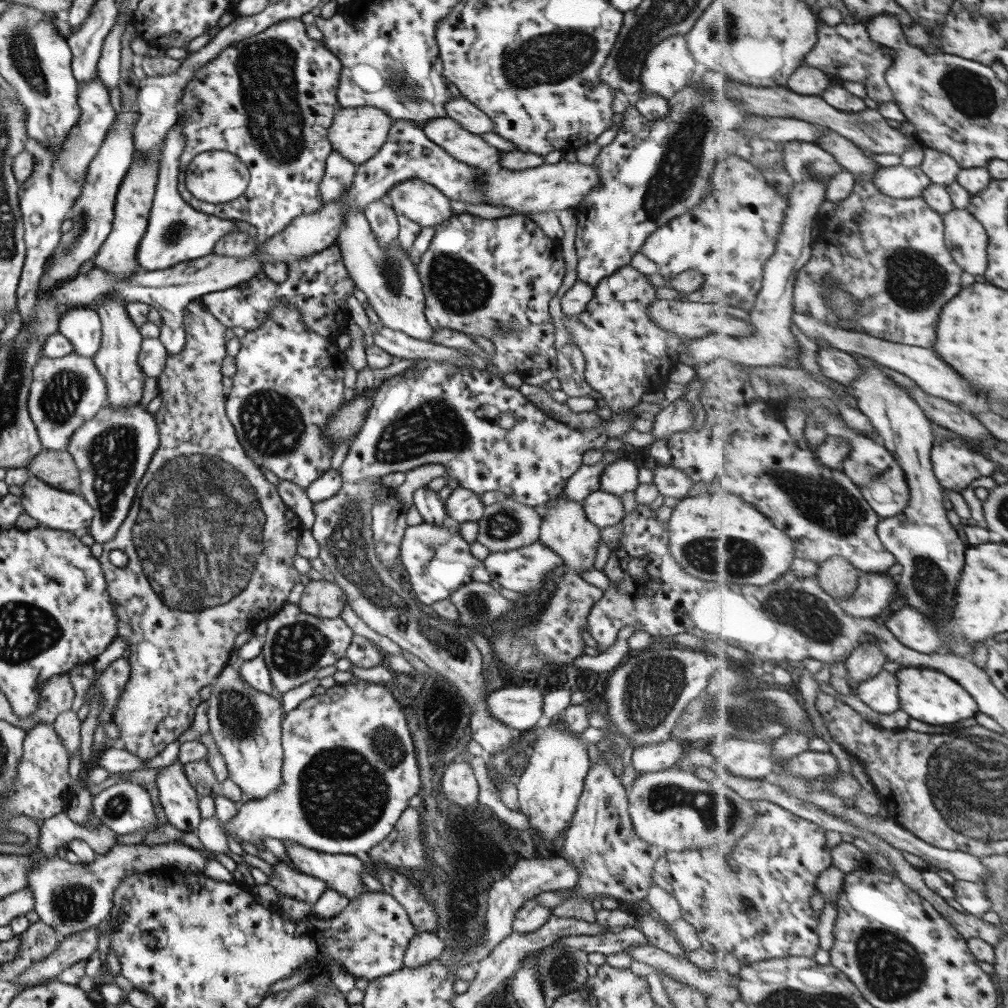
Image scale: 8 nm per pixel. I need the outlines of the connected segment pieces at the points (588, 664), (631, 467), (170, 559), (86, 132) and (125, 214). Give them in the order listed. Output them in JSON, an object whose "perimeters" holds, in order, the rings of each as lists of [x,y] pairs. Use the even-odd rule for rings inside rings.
{"perimeters":[[[[622,627],[616,636],[612,648],[608,648],[606,652],[602,652],[597,656],[590,656],[584,653],[580,655],[580,657],[574,659],[572,664],[569,664],[569,667],[579,671],[586,669],[594,670],[594,672],[599,674],[602,672],[611,672],[624,662],[631,653],[627,641],[638,633],[639,632],[634,627]]],[[[620,459],[606,465],[604,473],[600,475],[600,490],[621,497],[624,493],[636,490],[638,481],[638,467],[630,460]]],[[[202,296],[196,302],[186,306],[184,310],[186,347],[180,352],[180,355],[167,354],[167,364],[164,366],[162,374],[156,378],[159,395],[162,398],[161,408],[154,413],[158,430],[160,430],[158,450],[154,453],[146,473],[138,483],[128,516],[118,528],[118,532],[114,534],[114,538],[103,544],[104,552],[99,559],[106,578],[107,589],[113,602],[115,602],[114,609],[117,610],[117,616],[119,617],[119,636],[127,639],[127,654],[130,665],[132,665],[130,680],[128,680],[127,686],[119,699],[112,722],[120,731],[120,739],[124,741],[124,749],[144,760],[149,760],[160,754],[170,742],[177,740],[178,736],[192,725],[194,712],[196,712],[198,705],[202,703],[199,692],[204,687],[212,685],[214,678],[224,670],[233,654],[232,650],[236,637],[244,631],[253,629],[261,621],[272,619],[287,603],[288,596],[294,586],[302,582],[300,574],[293,566],[293,561],[297,556],[298,538],[300,538],[305,528],[300,523],[298,515],[289,506],[286,506],[282,498],[278,496],[276,485],[269,483],[264,477],[262,468],[248,457],[238,440],[234,425],[230,422],[225,411],[227,396],[223,390],[221,366],[222,361],[227,356],[227,330],[229,329],[222,322],[218,322],[204,308]],[[113,550],[120,550],[128,555],[129,562],[124,568],[116,568],[111,564],[109,553]]],[[[97,74],[93,82],[79,85],[77,104],[81,113],[80,119],[67,133],[64,143],[57,152],[45,148],[30,136],[24,140],[23,151],[32,156],[34,170],[26,181],[19,183],[18,202],[27,251],[17,286],[17,305],[18,312],[22,316],[21,324],[28,324],[28,328],[34,322],[36,292],[38,292],[40,278],[44,274],[46,260],[62,238],[63,221],[70,218],[76,200],[82,196],[88,164],[98,155],[109,132],[108,128],[114,123],[116,112],[111,106],[109,94]]],[[[149,157],[134,159],[134,162],[130,164],[130,168],[128,168],[116,196],[112,230],[104,244],[99,248],[96,256],[94,256],[94,266],[108,271],[108,273],[122,275],[122,277],[142,270],[142,266],[136,262],[136,251],[138,251],[138,245],[140,245],[142,237],[146,233],[158,175],[158,164],[152,163]]]]}

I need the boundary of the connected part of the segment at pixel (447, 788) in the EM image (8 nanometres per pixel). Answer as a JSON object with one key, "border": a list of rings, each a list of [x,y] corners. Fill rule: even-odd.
{"border":[[[456,759],[446,767],[442,790],[450,802],[469,808],[478,803],[478,781],[470,764]]]}

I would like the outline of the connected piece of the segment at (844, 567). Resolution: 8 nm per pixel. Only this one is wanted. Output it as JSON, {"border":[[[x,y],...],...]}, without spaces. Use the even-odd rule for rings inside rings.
{"border":[[[834,557],[820,564],[817,578],[831,596],[849,600],[857,591],[864,573],[844,557]]]}

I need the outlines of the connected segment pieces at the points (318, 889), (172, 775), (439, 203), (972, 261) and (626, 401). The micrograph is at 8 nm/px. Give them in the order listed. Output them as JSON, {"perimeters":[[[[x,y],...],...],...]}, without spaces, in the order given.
{"perimeters":[[[[283,860],[273,865],[272,877],[268,878],[267,884],[274,887],[277,893],[310,904],[314,904],[328,890],[328,885],[324,881],[304,874],[300,870],[294,870],[289,863]]],[[[177,759],[169,766],[162,767],[156,775],[154,783],[158,787],[160,806],[162,806],[169,823],[184,833],[196,833],[201,821],[200,808],[198,807],[200,797],[188,780],[179,760]]],[[[418,178],[398,182],[386,195],[390,196],[396,210],[421,227],[433,229],[455,216],[451,200],[436,186]]],[[[955,209],[945,216],[950,251],[966,272],[985,275],[990,268],[988,229],[968,209]]],[[[628,264],[598,283],[584,312],[576,318],[562,316],[564,327],[584,354],[586,382],[602,394],[613,414],[631,410],[644,393],[662,389],[671,368],[681,361],[679,351],[685,341],[658,328],[648,316],[648,305],[656,299],[656,287],[648,276]]]]}

